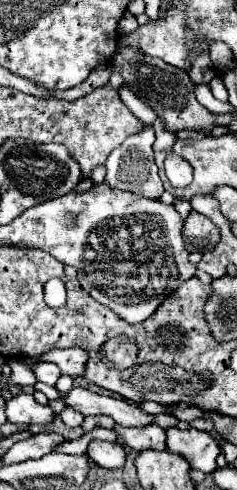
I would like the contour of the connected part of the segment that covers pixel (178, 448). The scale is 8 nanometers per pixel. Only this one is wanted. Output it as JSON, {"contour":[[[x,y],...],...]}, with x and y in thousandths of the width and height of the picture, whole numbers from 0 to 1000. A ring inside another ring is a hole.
{"contour":[[[747,871],[705,876],[705,916],[772,929],[797,941],[806,957],[857,965],[899,965],[916,957],[907,937],[932,924],[924,908],[882,884],[831,876],[764,880]]]}

